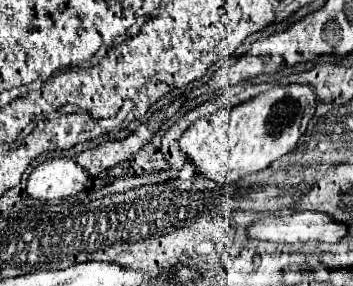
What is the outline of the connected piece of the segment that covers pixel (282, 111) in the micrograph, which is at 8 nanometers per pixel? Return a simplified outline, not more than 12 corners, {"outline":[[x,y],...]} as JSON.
{"outline":[[276,86],[196,120],[180,152],[230,186],[292,152],[316,100]]}

